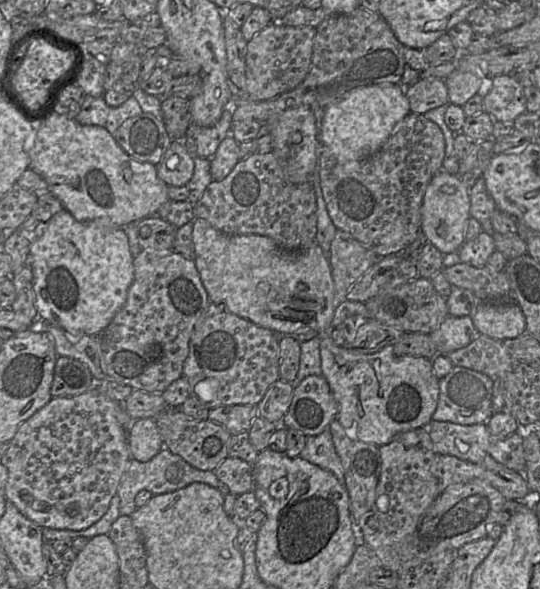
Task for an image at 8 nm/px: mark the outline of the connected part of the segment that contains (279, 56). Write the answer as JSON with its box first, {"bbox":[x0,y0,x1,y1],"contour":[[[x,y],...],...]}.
{"bbox":[242,22,315,102],"contour":[[[271,22],[255,34],[246,46],[246,84],[242,97],[251,102],[259,102],[273,99],[297,87],[311,67],[315,28]]]}

